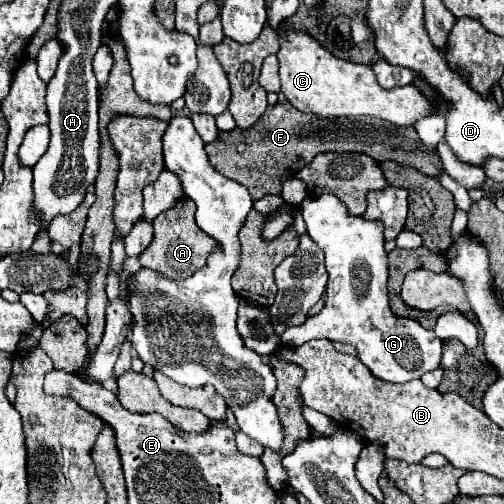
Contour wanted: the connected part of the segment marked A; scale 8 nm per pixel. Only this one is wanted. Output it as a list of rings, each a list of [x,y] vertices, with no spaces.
[[[183,198],[181,202],[177,202],[177,206],[157,216],[153,228],[155,228],[153,242],[139,256],[139,264],[157,270],[171,280],[183,280],[193,276],[199,268],[207,264],[207,258],[215,248],[215,240],[201,232],[201,228],[195,224],[195,204],[189,198]]]

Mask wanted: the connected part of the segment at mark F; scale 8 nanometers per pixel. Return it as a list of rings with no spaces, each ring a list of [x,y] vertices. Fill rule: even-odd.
[[[289,102],[267,106],[265,114],[249,130],[235,128],[231,132],[221,132],[213,144],[205,146],[205,150],[211,164],[223,176],[243,184],[253,200],[275,192],[281,194],[281,178],[297,174],[297,170],[307,166],[321,152],[363,152],[375,162],[395,160],[403,166],[413,166],[427,176],[439,178],[443,174],[439,154],[429,154],[429,150],[421,146],[421,140],[413,128],[399,128],[379,118],[313,118],[311,114],[293,110]]]

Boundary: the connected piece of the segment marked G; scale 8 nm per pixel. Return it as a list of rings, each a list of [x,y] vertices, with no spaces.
[[[333,194],[305,198],[301,204],[301,214],[309,226],[307,234],[325,254],[329,284],[323,310],[307,318],[301,326],[285,330],[281,334],[281,342],[301,346],[315,338],[327,338],[331,342],[353,344],[369,372],[375,378],[391,384],[403,384],[413,378],[421,378],[429,370],[435,370],[441,362],[443,342],[415,320],[397,318],[391,314],[387,296],[389,264],[383,248],[385,240],[381,222],[349,216],[345,202]]]

